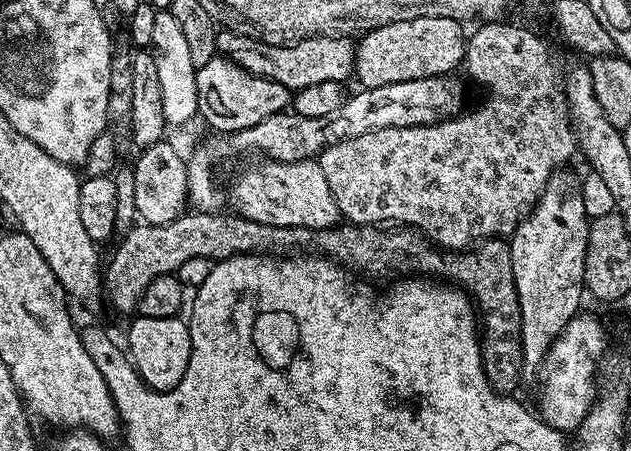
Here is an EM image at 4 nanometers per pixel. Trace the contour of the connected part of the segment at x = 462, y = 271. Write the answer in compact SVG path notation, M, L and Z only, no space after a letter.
M195 211L183 213L176 217L176 221L168 221L168 225L152 225L139 222L130 228L117 240L118 248L114 256L104 267L104 299L107 299L118 311L137 312L138 302L148 287L158 275L173 275L178 272L180 265L188 261L188 257L204 257L221 261L231 259L233 255L249 255L251 253L278 253L281 247L294 247L290 249L310 249L321 253L347 268L362 271L370 275L394 275L390 277L410 277L417 273L422 277L439 277L438 275L451 275L453 282L461 287L476 304L477 314L480 316L480 342L482 344L482 364L488 381L499 393L517 392L518 382L522 379L524 368L522 366L522 318L520 317L520 297L516 293L516 277L512 277L512 257L510 245L505 238L491 237L483 239L473 249L465 253L446 251L443 253L435 247L421 231L399 226L397 229L387 229L382 225L373 223L347 223L335 225L324 231L309 231L306 227L273 227L260 225L256 221L248 221L237 213L222 215L211 211Z

